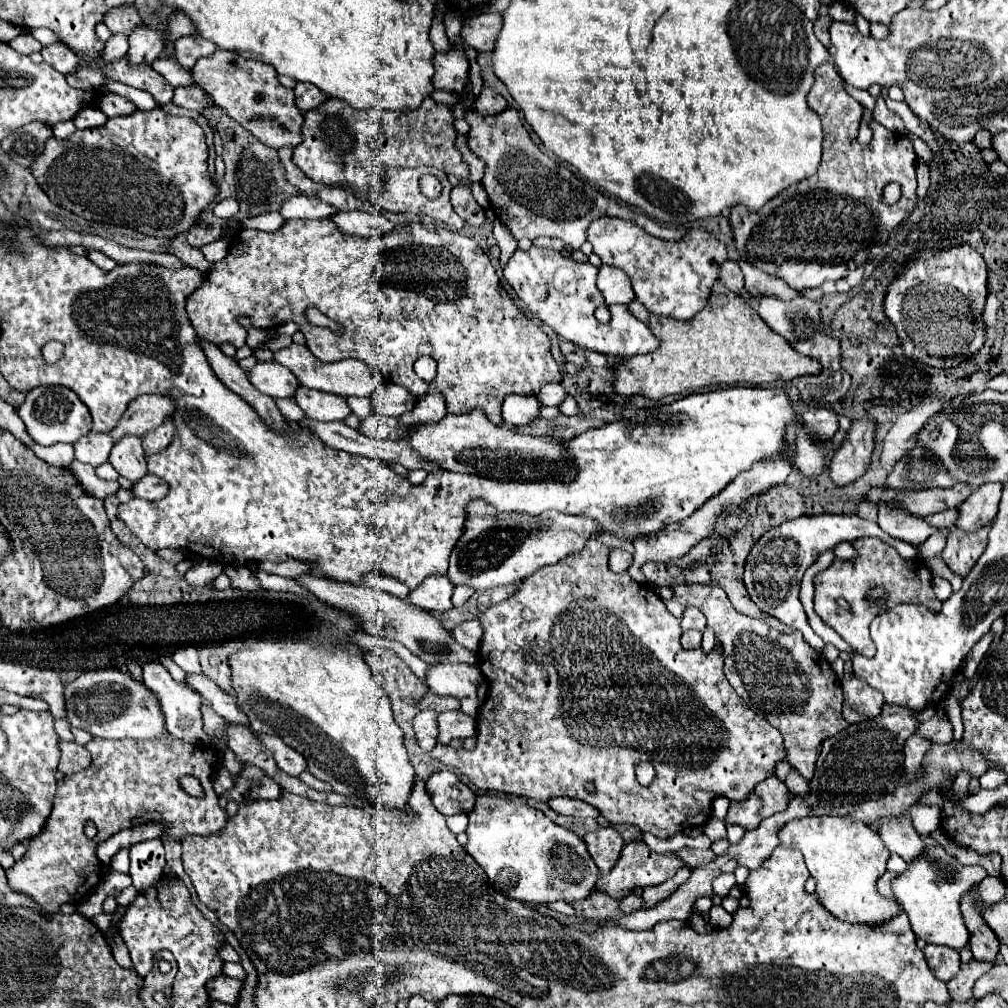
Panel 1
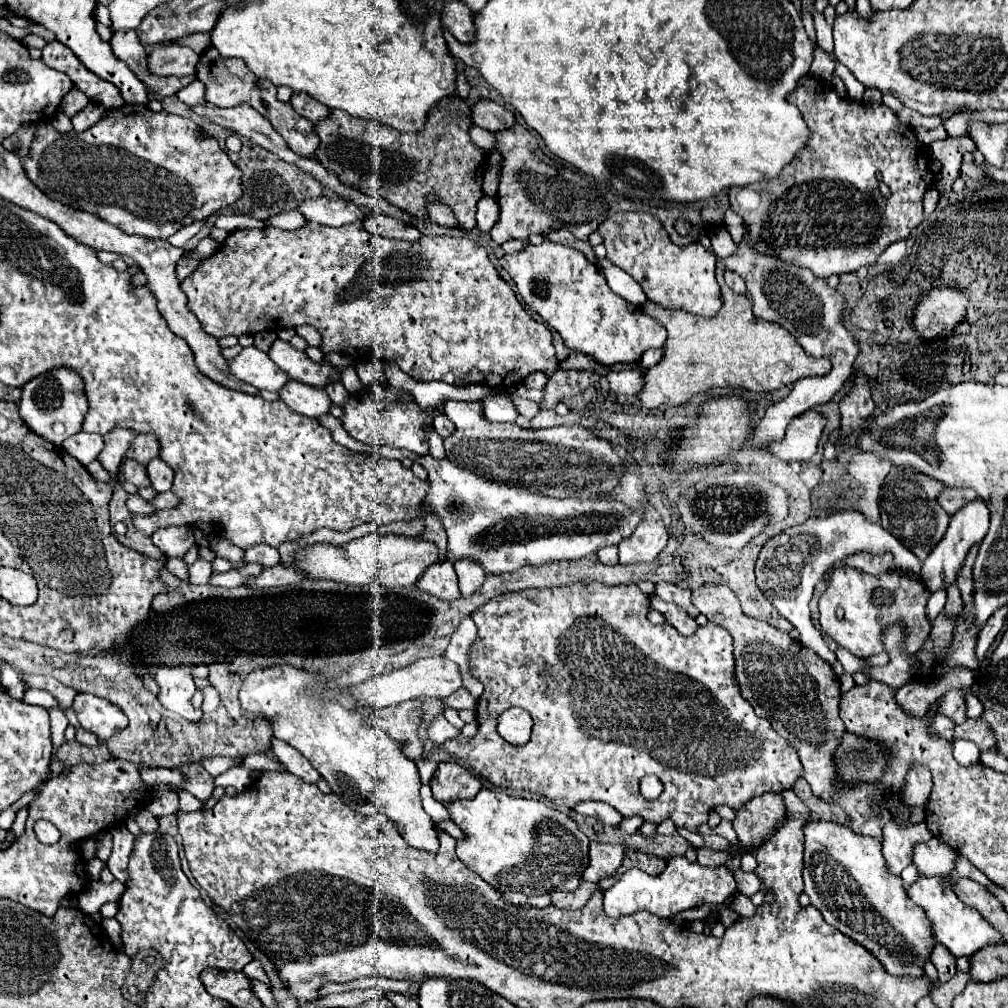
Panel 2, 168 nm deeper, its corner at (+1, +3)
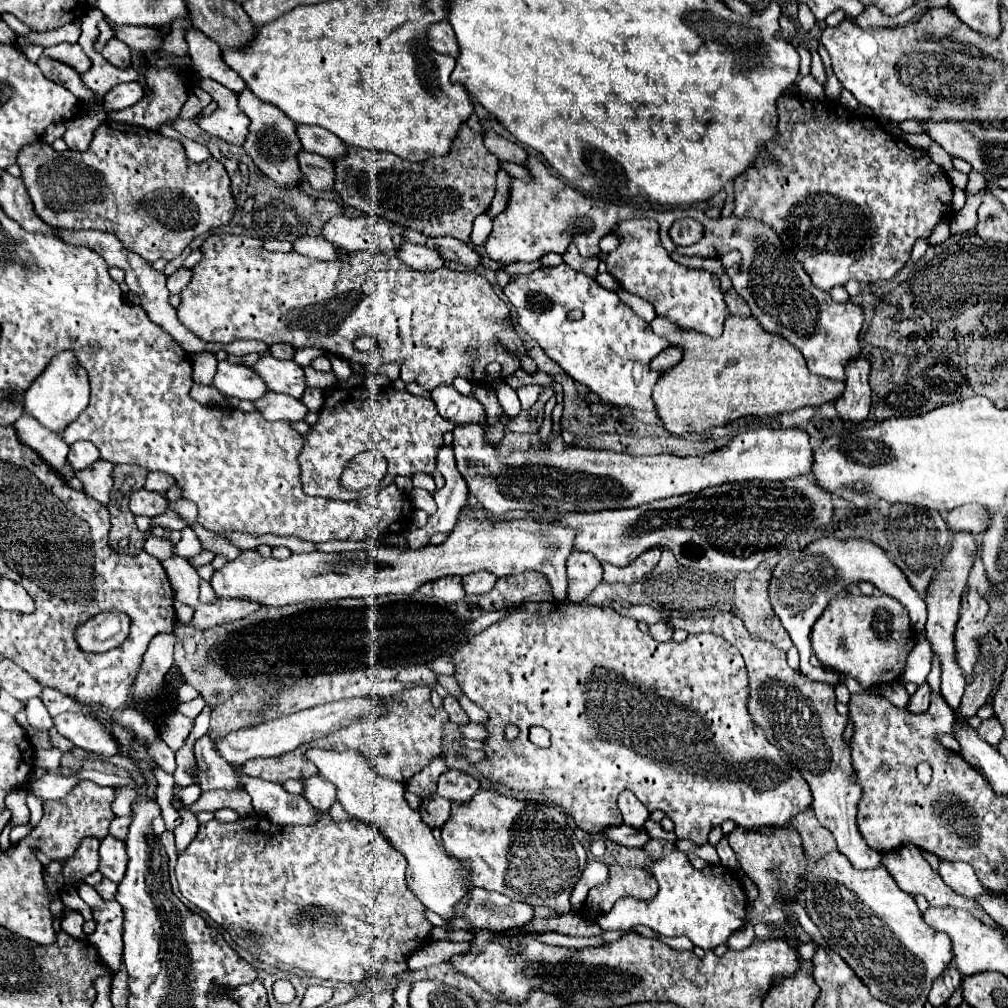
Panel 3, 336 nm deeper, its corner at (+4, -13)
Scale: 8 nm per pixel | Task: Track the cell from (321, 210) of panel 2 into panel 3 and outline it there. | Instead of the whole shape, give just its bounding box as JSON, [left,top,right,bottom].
[323,216,405,254]

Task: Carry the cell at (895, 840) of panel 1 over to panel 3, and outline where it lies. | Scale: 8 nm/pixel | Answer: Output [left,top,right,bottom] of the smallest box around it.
[937,860,997,898]

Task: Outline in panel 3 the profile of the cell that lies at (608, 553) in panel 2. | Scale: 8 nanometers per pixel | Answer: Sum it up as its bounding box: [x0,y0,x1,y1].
[567,552,603,604]

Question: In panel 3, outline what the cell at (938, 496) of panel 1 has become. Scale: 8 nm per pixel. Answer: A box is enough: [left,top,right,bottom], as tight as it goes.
[947,504,991,534]

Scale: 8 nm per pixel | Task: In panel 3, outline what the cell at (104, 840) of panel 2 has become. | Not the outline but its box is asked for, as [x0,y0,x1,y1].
[63,836,99,886]

